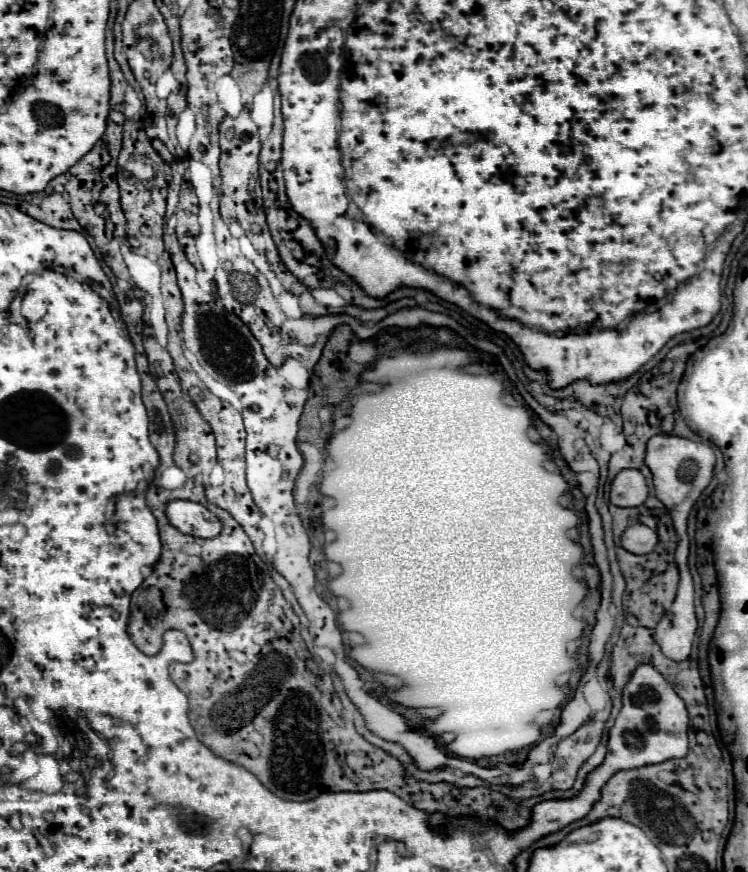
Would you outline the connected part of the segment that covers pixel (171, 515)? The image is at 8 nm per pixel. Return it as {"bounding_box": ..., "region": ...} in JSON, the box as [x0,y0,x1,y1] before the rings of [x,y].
{"bounding_box":[168,501,222,539],"region":[[[194,501],[168,503],[168,521],[178,531],[200,539],[212,539],[222,533],[222,521],[204,505]]]}

